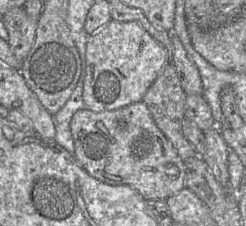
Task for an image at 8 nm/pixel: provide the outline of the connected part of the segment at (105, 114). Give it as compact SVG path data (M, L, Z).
M143 101L111 111L94 112L82 108L73 115L70 129L75 146L75 159L92 177L110 185L130 186L145 201L165 201L184 188L186 175L184 161L179 157L172 143L157 127Z

